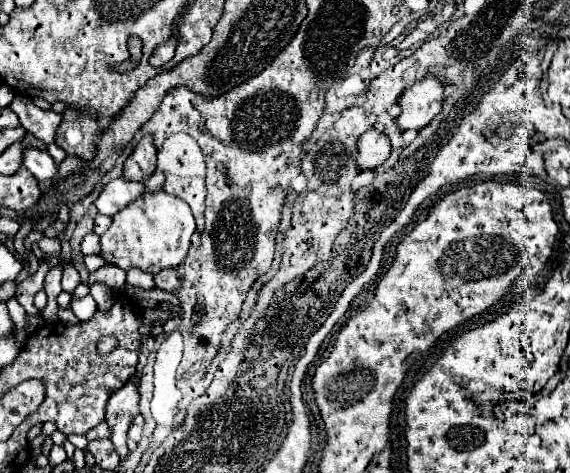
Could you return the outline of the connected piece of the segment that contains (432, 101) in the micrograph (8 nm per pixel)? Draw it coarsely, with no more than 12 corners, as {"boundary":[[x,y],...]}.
{"boundary":[[426,76],[398,98],[400,130],[420,130],[444,102],[444,84]]}

